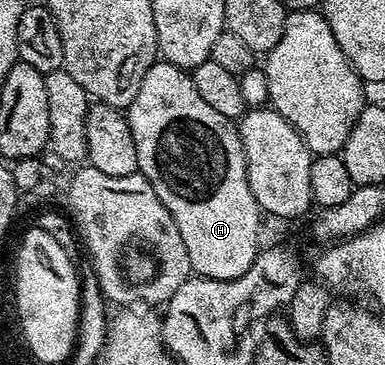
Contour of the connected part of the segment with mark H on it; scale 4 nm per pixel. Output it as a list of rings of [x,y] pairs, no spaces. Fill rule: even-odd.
[[[164,60],[154,62],[152,68],[147,72],[147,76],[143,76],[143,84],[139,84],[139,93],[136,94],[135,100],[127,108],[127,117],[131,128],[131,136],[135,140],[137,169],[151,184],[151,188],[155,188],[155,196],[159,196],[159,200],[163,200],[167,212],[171,212],[171,220],[175,220],[175,228],[179,228],[179,236],[183,236],[183,245],[187,248],[190,271],[194,275],[203,278],[214,278],[215,280],[231,280],[232,278],[243,276],[247,272],[247,268],[251,268],[251,264],[257,259],[259,253],[257,237],[261,234],[263,211],[249,187],[247,168],[245,167],[245,153],[243,152],[243,144],[241,143],[238,127],[230,119],[219,116],[219,112],[212,110],[199,97],[199,92],[195,92],[192,73],[181,70],[175,64]]]

